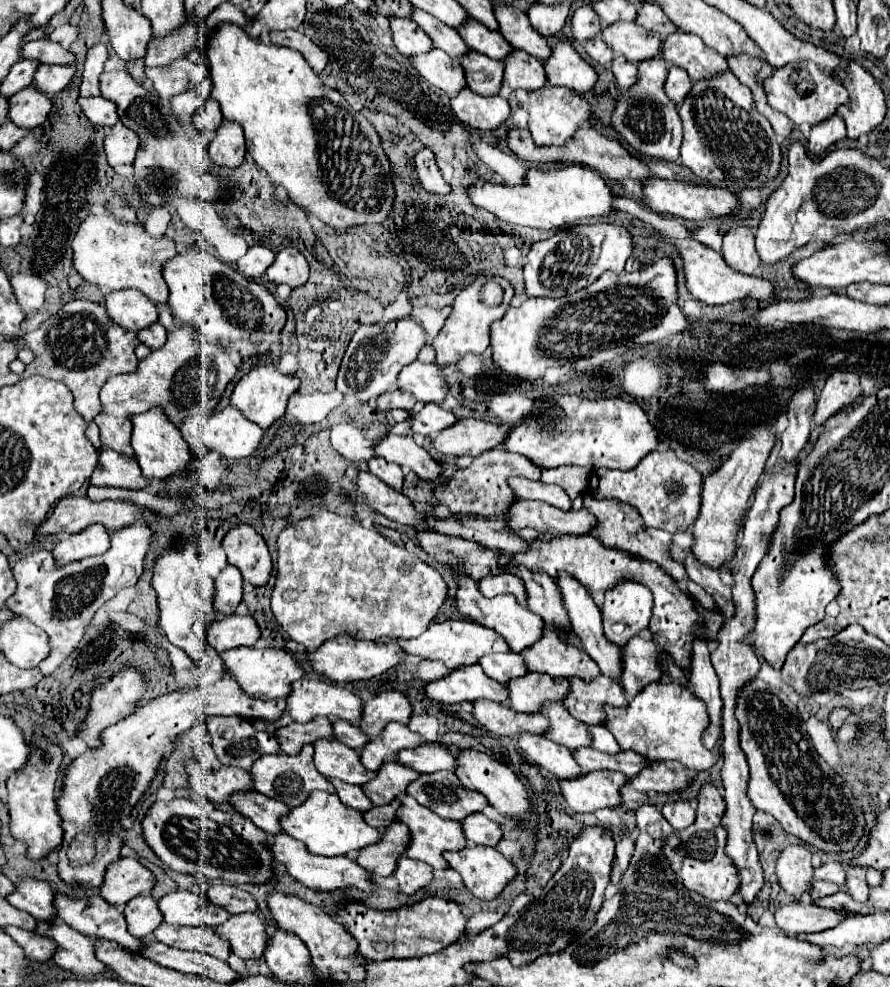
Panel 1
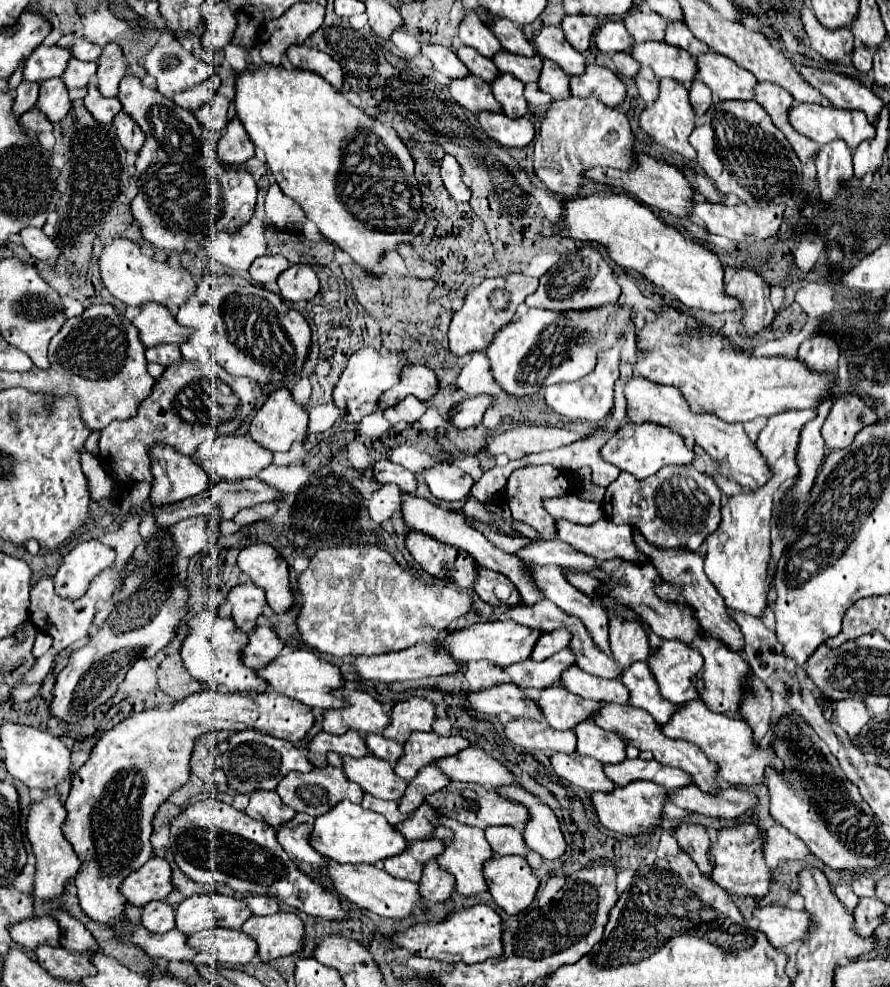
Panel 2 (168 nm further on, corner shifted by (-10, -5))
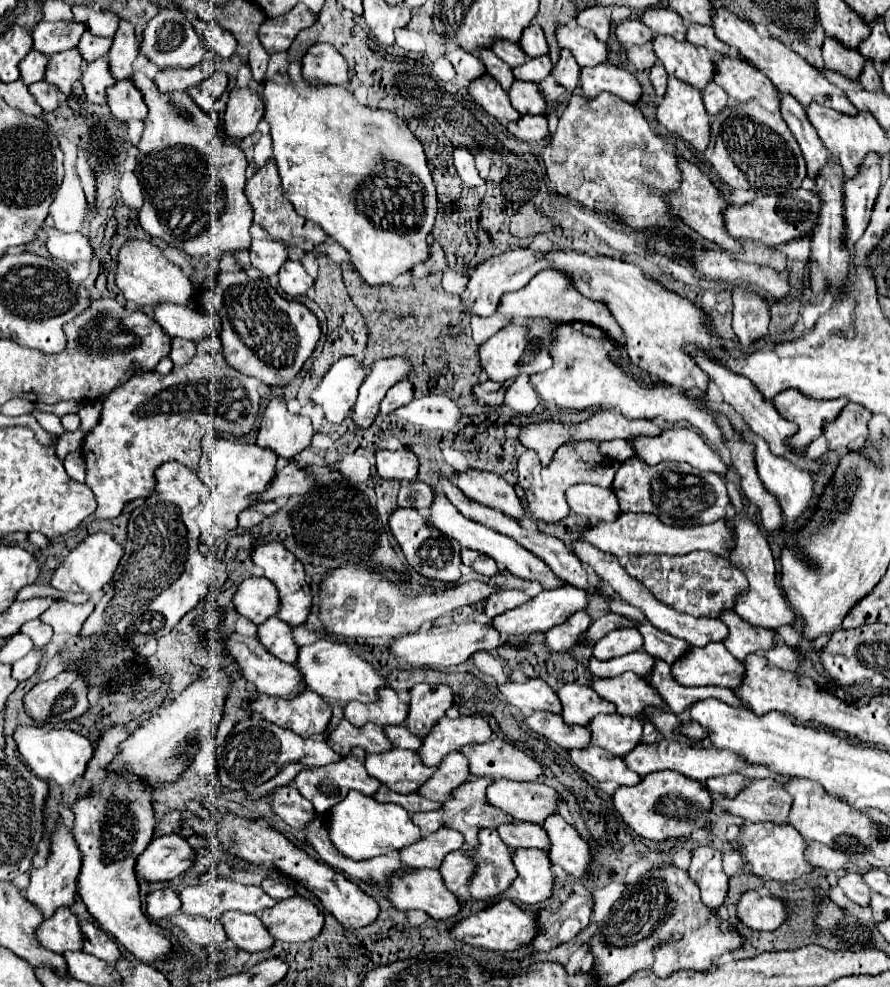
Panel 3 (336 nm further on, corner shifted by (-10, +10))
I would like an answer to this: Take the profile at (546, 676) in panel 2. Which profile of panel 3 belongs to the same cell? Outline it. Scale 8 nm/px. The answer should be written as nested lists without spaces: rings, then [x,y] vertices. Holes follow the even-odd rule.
[[[606,614],[606,616],[602,616],[602,618],[598,618],[598,620],[594,620],[590,624],[590,628],[586,630],[586,634],[584,634],[582,640],[586,640],[586,644],[592,644],[594,646],[610,630],[622,628],[622,626],[636,626],[636,624],[632,620],[626,620],[626,618],[618,616],[618,614]]]

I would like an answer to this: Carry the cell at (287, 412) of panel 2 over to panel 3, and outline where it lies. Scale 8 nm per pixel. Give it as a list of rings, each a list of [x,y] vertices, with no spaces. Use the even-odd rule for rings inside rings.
[[[274,398],[264,410],[258,428],[258,444],[272,448],[280,458],[294,458],[300,450],[310,446],[314,430],[308,416],[292,414],[284,398]]]

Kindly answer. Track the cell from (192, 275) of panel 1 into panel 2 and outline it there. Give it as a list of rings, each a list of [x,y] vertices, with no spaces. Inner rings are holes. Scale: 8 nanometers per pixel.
[[[206,275],[196,291],[190,295],[190,299],[180,307],[176,315],[178,323],[184,327],[190,327],[194,331],[208,331],[214,337],[214,355],[218,365],[222,365],[230,375],[234,377],[248,377],[250,381],[256,381],[258,385],[268,383],[282,383],[288,377],[296,375],[310,353],[310,341],[312,341],[312,329],[306,323],[306,319],[296,311],[290,309],[280,295],[260,287],[252,285],[242,277],[236,275]]]

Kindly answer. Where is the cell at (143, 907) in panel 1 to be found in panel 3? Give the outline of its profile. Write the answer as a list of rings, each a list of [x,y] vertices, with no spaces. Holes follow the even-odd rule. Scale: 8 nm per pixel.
[[[164,888],[164,890],[156,890],[156,892],[150,892],[146,896],[146,914],[154,920],[162,920],[162,918],[168,918],[170,914],[178,912],[180,910],[180,900],[178,900],[178,894],[170,888]]]

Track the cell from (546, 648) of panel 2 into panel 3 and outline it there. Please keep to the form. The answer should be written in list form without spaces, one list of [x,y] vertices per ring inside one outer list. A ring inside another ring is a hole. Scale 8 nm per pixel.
[[[576,612],[574,616],[570,616],[570,620],[550,628],[548,634],[544,634],[544,644],[550,648],[550,650],[564,650],[564,652],[570,652],[570,654],[582,654],[582,660],[584,660],[584,666],[586,666],[586,660],[590,658],[592,654],[592,646],[588,644],[578,644],[580,636],[586,632],[586,628],[590,626],[590,616],[586,612]]]

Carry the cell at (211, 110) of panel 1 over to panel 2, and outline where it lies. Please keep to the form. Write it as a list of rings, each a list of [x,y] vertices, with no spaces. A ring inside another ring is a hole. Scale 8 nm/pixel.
[[[216,93],[212,97],[212,101],[208,101],[198,111],[194,111],[194,115],[202,123],[202,127],[206,127],[210,131],[220,131],[226,127],[226,123],[228,123],[226,113],[228,113],[228,99],[222,97],[220,93]]]

